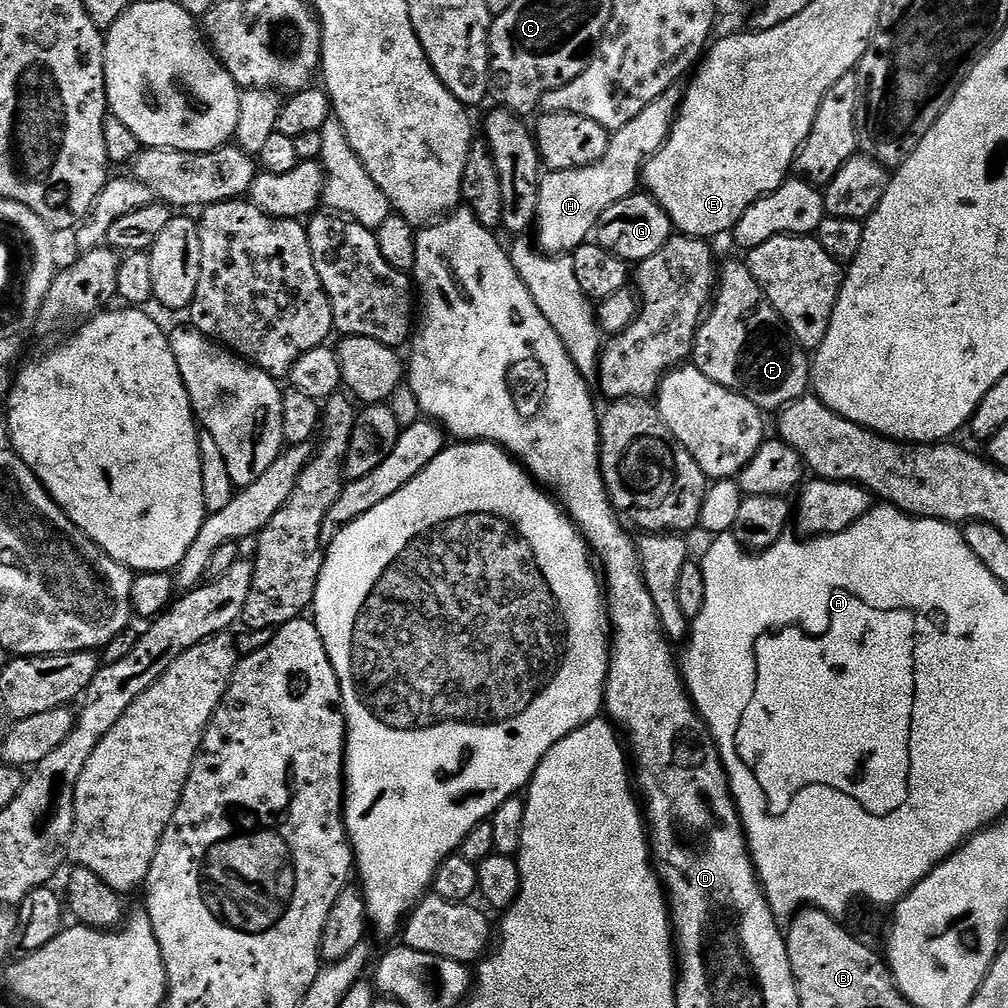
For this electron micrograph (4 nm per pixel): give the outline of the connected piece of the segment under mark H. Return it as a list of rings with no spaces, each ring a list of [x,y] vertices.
[[[683,87],[666,90],[666,94],[662,94],[662,98],[654,98],[654,102],[650,102],[650,106],[646,106],[646,110],[642,110],[634,122],[626,122],[622,130],[611,133],[612,141],[606,150],[606,158],[594,162],[594,166],[545,171],[541,175],[534,225],[534,240],[540,252],[551,257],[571,254],[595,233],[598,218],[602,218],[602,214],[606,214],[614,202],[622,202],[622,198],[637,191],[646,161],[666,142],[683,101]]]

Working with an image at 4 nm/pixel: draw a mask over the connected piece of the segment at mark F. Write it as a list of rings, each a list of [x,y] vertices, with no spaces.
[[[743,259],[732,260],[725,268],[723,265],[719,269],[718,287],[704,319],[700,322],[690,360],[695,368],[706,374],[706,378],[710,378],[710,382],[718,382],[718,386],[726,386],[742,394],[761,410],[783,410],[794,401],[801,400],[809,391],[812,378],[809,353],[792,337],[783,318],[773,310],[762,286],[758,286],[758,278],[754,278]]]

